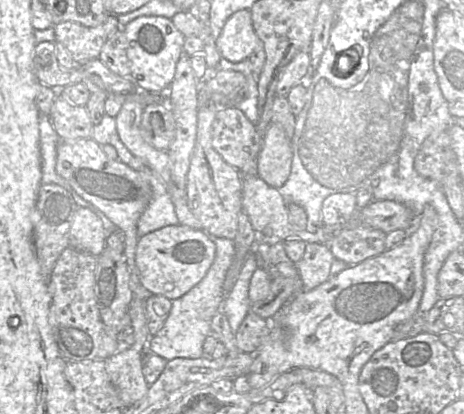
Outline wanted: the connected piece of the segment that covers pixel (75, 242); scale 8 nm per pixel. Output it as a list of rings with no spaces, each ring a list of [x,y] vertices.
[[[86,207],[75,211],[69,230],[69,247],[97,256],[102,253],[107,237],[102,220],[94,211]]]

